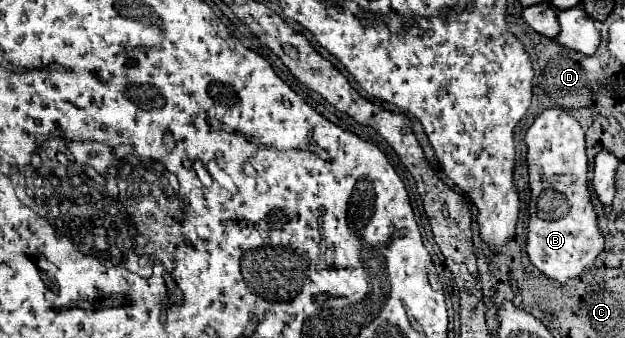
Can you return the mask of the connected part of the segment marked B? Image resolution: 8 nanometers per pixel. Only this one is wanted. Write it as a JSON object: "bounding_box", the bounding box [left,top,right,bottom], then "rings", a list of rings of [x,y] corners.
{"bounding_box":[528,108,606,284],"rings":[[[560,108],[544,110],[528,128],[528,176],[530,176],[530,224],[528,224],[528,258],[548,278],[566,284],[580,278],[586,268],[604,252],[606,240],[598,228],[588,188],[588,158],[584,130],[578,120]]]}

